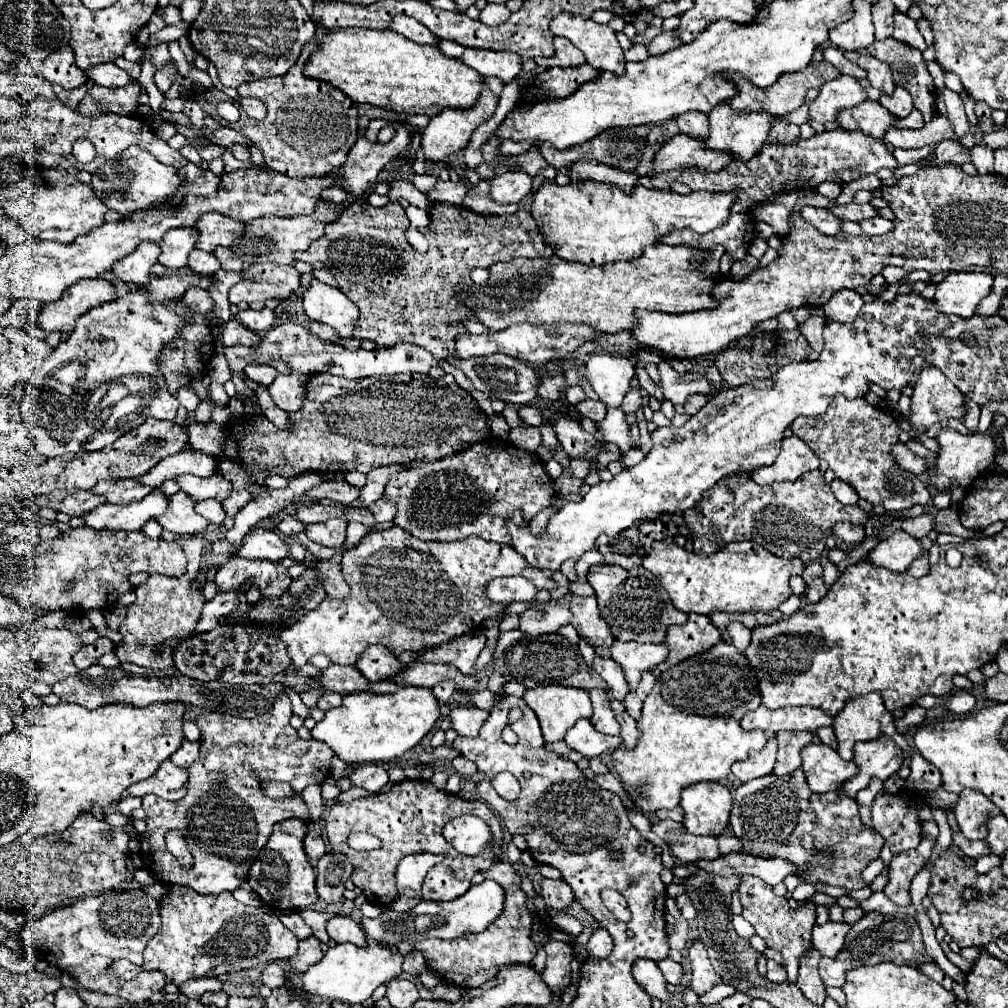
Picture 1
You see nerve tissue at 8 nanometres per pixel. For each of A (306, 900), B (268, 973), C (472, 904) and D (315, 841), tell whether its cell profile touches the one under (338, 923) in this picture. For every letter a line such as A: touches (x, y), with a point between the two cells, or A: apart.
A: apart
B: apart
C: touches (363, 931)
D: apart

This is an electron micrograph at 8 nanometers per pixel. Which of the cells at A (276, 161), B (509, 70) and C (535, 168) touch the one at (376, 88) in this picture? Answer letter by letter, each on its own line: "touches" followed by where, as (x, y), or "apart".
A: touches (322, 79)
B: touches (472, 67)
C: apart

